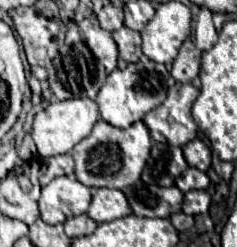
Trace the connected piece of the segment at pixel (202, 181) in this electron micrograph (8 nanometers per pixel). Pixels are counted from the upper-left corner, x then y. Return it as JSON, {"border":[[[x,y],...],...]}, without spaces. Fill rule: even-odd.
{"border":[[[187,168],[179,178],[177,178],[177,186],[187,192],[187,190],[205,190],[209,186],[209,178],[205,172],[197,170],[197,168]]]}

